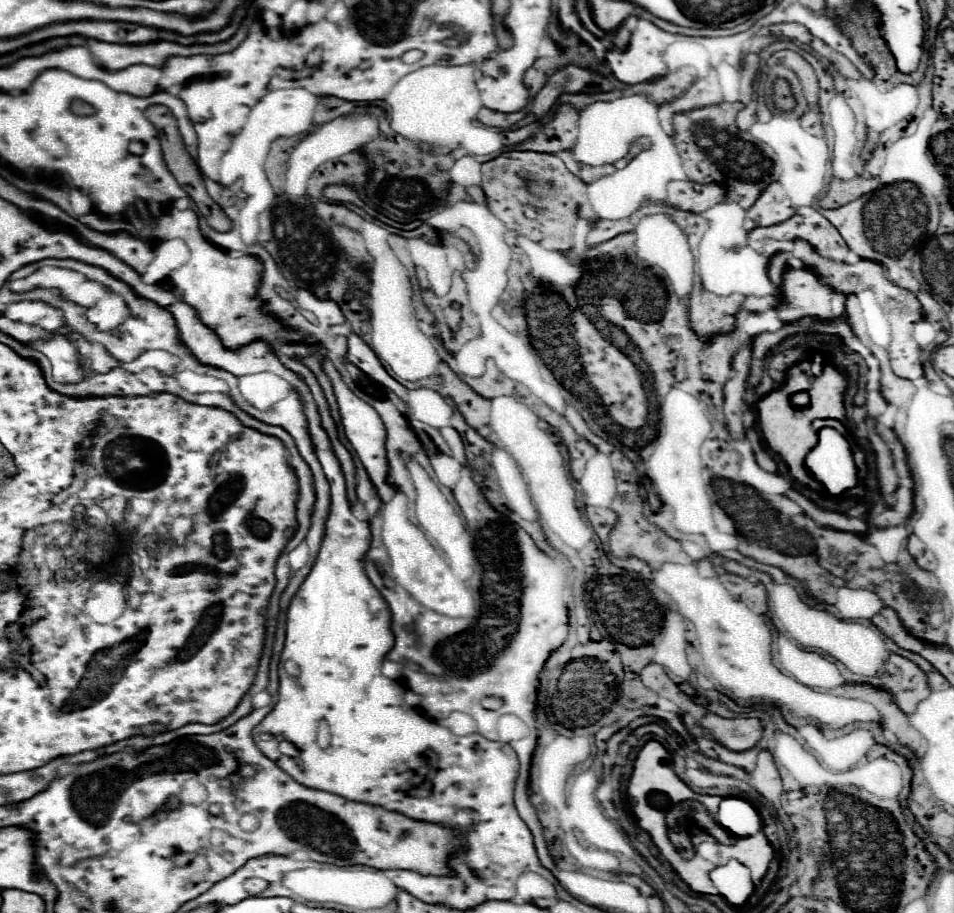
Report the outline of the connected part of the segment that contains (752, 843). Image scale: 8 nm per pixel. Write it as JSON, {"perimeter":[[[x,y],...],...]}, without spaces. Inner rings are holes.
{"perimeter":[[[763,831],[749,835],[747,839],[741,839],[739,863],[749,867],[753,883],[759,883],[763,879],[773,855],[775,855],[773,845],[769,843]]]}

